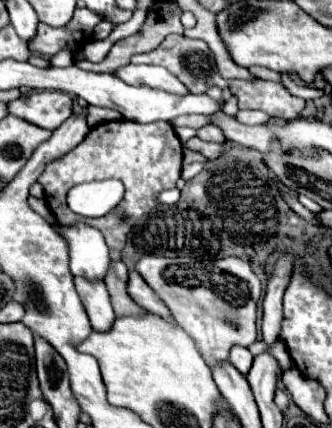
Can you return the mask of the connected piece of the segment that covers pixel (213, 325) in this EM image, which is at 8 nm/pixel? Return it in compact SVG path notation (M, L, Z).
M146 255L136 263L136 271L170 309L176 325L180 325L188 335L192 335L200 355L210 367L214 367L216 363L228 361L228 353L234 345L250 347L256 341L256 301L260 297L262 287L260 287L260 279L254 275L248 261L242 261L238 257L198 261L192 257L170 259L170 257Z

